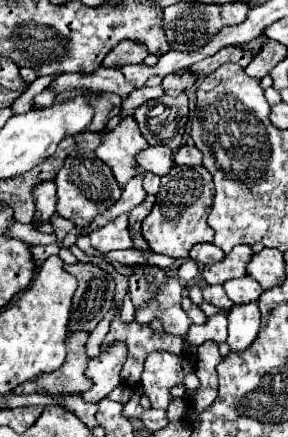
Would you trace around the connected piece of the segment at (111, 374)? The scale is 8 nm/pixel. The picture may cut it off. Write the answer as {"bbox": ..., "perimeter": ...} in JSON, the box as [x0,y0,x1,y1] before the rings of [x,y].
{"bbox":[84,342,128,402],"perimeter":[[[114,342],[112,346],[108,346],[108,350],[102,350],[100,356],[90,360],[86,376],[92,378],[94,386],[88,392],[84,392],[84,400],[100,402],[108,396],[110,390],[114,390],[120,384],[120,370],[126,356],[128,348],[124,346],[124,342]]]}

